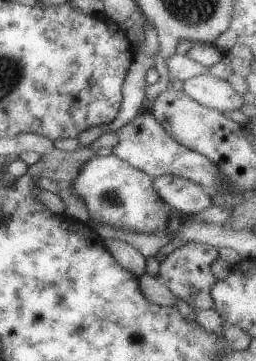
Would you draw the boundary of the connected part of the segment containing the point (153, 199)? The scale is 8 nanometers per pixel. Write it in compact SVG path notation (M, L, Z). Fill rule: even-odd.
M114 154L93 157L91 161L87 161L71 187L75 195L88 205L91 220L109 223L113 229L127 229L133 233L157 233L159 229L168 228L171 213L175 213L171 205L159 198L148 173L139 171Z

